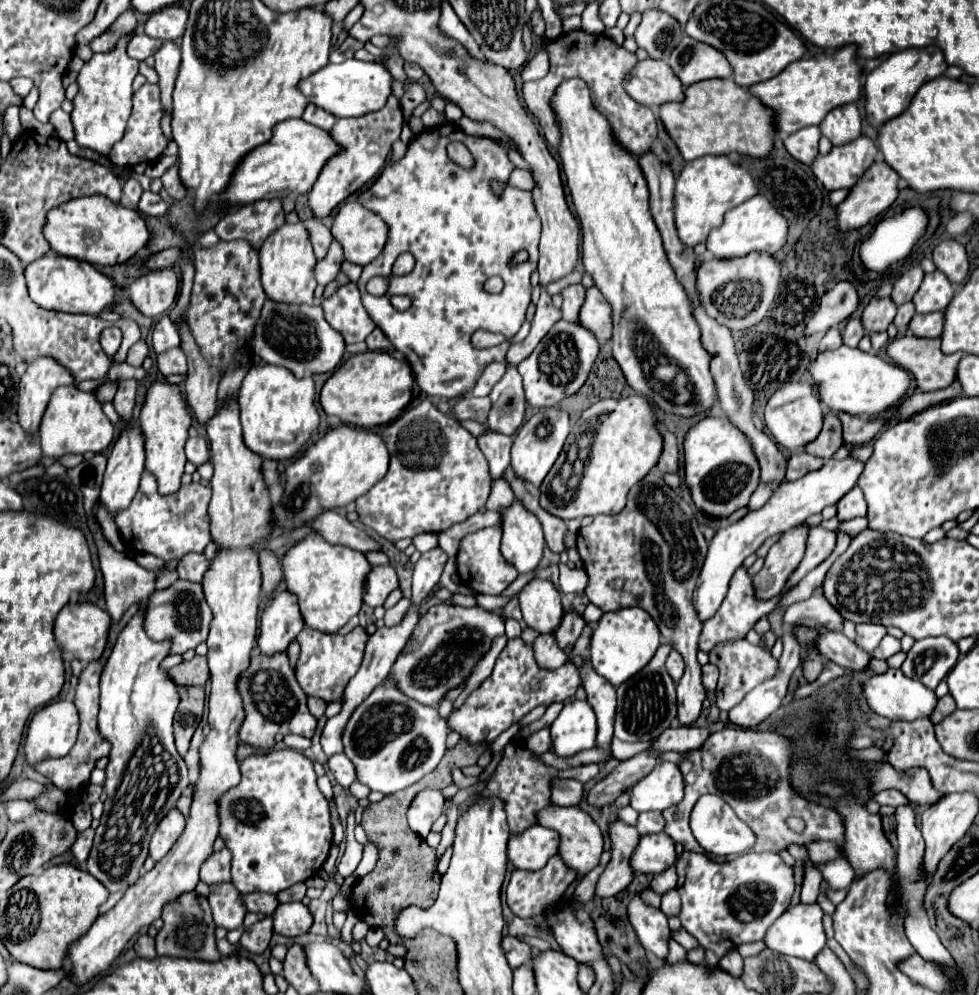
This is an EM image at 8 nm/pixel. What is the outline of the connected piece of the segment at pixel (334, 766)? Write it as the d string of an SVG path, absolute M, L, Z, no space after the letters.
M336 753L328 759L328 769L342 787L350 787L354 781L354 765L344 753Z

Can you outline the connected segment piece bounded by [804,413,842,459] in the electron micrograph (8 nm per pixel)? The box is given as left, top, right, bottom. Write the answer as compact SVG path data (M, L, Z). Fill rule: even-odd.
M828 413L824 415L824 427L820 435L812 443L808 443L804 449L810 455L816 455L820 459L830 459L840 445L842 445L842 423L834 413Z

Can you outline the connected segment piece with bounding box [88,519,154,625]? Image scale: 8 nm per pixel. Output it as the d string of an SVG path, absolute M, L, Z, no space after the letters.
M88 519L88 525L90 529L94 531L94 539L96 539L96 545L98 545L98 555L100 555L100 569L104 573L104 597L106 597L106 611L108 615L112 617L112 625L116 625L124 611L136 603L136 601L142 601L142 597L148 597L152 591L154 591L154 573L142 569L134 559L126 557L124 553L118 553L112 549L112 545L104 539L102 531Z

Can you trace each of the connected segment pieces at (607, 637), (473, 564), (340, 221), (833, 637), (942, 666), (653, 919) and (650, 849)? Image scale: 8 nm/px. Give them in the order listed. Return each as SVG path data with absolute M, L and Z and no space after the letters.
M624 607L620 611L604 613L590 639L590 661L594 671L608 679L612 685L620 685L636 675L654 657L660 647L660 631L652 617L642 607Z
M488 527L488 529L480 529L476 533L470 533L460 541L460 549L458 549L458 557L456 557L456 567L458 567L456 571L458 571L462 585L466 585L474 593L500 595L516 579L516 571L504 561L502 553L500 553L500 539L502 539L502 529Z
M348 199L340 205L334 219L332 237L340 241L348 261L364 267L372 263L384 249L388 225L380 219L380 215L360 207L356 199Z
M818 629L814 645L816 645L816 649L820 651L820 655L824 659L830 659L830 661L834 661L834 663L838 663L842 667L850 667L854 671L866 669L868 661L872 659L872 655L858 649L854 641L850 641L848 637L844 637L838 631Z
M928 637L914 643L908 651L906 661L902 663L904 675L920 681L928 689L936 689L936 685L948 675L948 671L958 661L958 647L948 637Z
M636 893L628 901L628 919L642 947L654 953L656 957L664 959L668 955L668 939L670 939L666 915L660 909L644 903L640 893Z
M664 833L642 835L636 851L632 853L630 865L636 873L658 875L676 861L674 841Z

